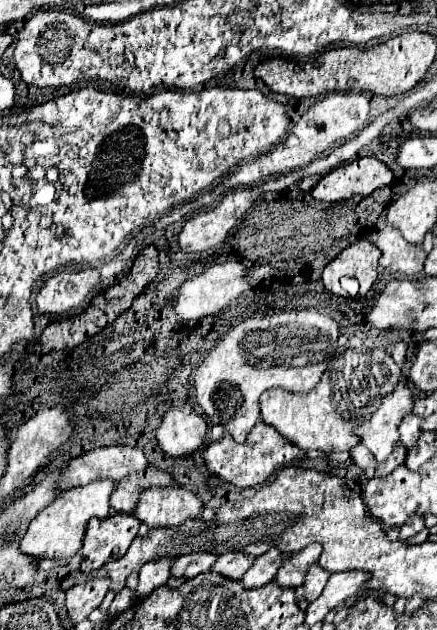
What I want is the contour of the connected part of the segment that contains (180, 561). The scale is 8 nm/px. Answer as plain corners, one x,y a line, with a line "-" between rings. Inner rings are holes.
197,551
197,553
189,553
183,557
177,557
171,573
173,575
183,575
183,577
195,577
203,571
209,571
211,565
219,559
219,555
211,555
207,551

